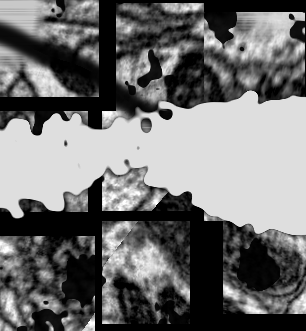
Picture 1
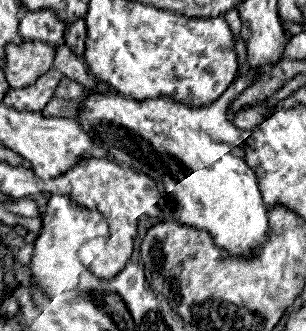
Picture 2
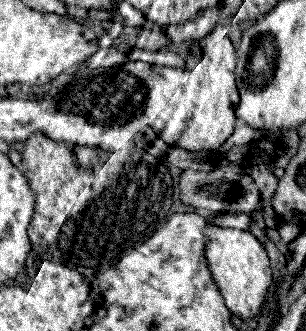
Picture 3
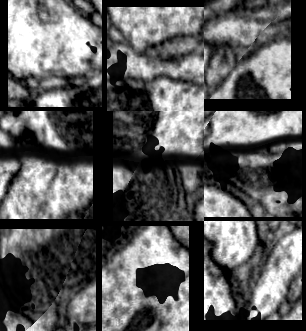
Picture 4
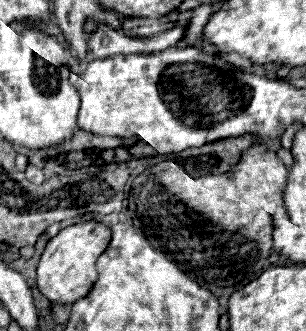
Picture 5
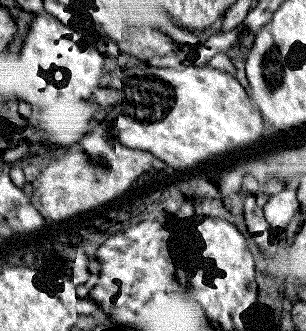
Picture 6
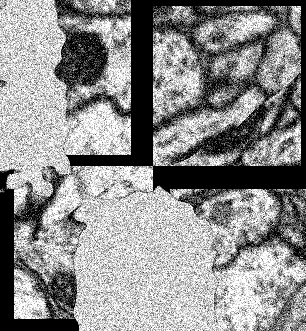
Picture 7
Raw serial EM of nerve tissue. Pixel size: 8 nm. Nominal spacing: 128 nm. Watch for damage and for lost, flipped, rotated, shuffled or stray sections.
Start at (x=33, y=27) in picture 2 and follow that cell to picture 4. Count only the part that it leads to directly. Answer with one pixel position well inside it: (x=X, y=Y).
(x=33, y=33)

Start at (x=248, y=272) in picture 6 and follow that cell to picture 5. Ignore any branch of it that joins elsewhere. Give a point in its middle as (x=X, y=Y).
(x=65, y=268)

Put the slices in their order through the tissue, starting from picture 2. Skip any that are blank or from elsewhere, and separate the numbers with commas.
2, 7, 1, 4, 5, 3, 6

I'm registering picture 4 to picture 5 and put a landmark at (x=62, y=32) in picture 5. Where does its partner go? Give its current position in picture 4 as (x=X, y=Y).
(x=236, y=49)

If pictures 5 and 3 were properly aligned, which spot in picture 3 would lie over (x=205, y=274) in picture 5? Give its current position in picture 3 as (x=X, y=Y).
(x=99, y=263)

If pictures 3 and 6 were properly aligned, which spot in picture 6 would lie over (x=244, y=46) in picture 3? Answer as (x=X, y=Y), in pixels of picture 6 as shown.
(x=246, y=66)

